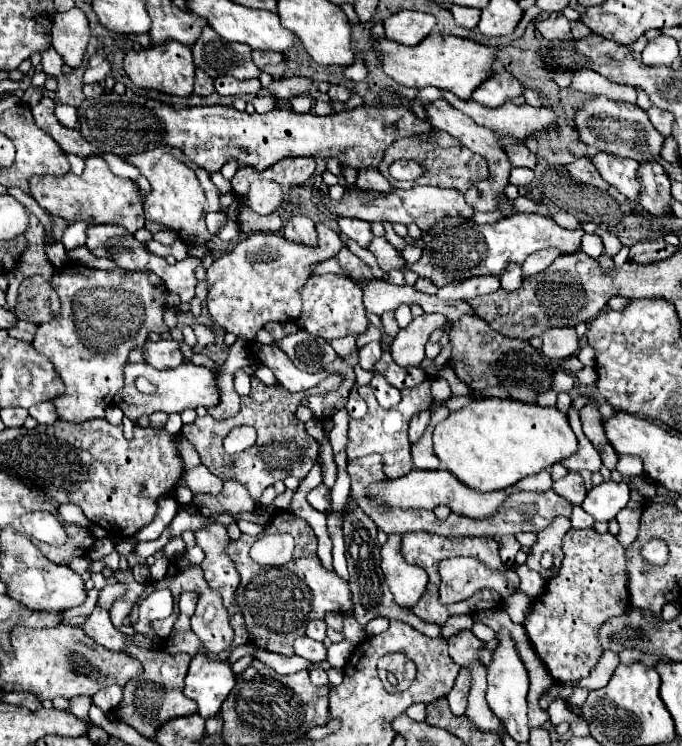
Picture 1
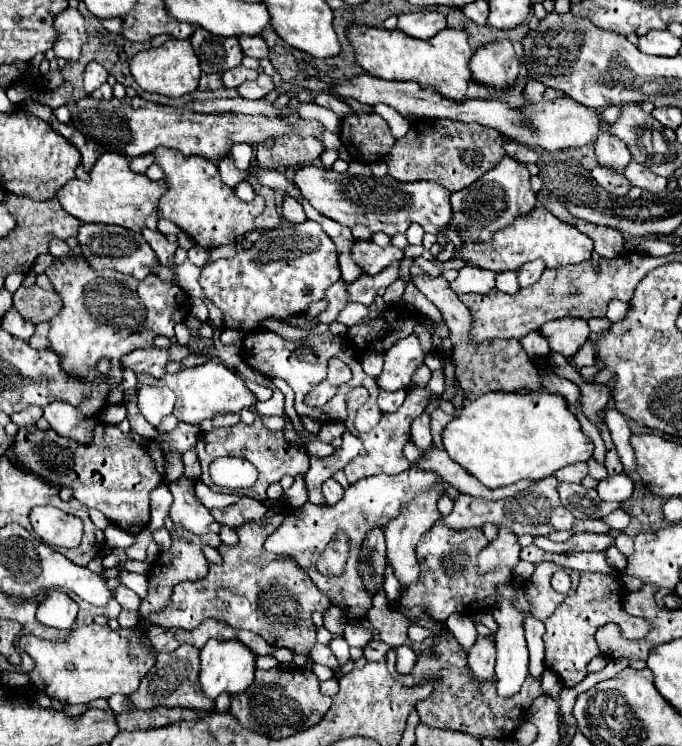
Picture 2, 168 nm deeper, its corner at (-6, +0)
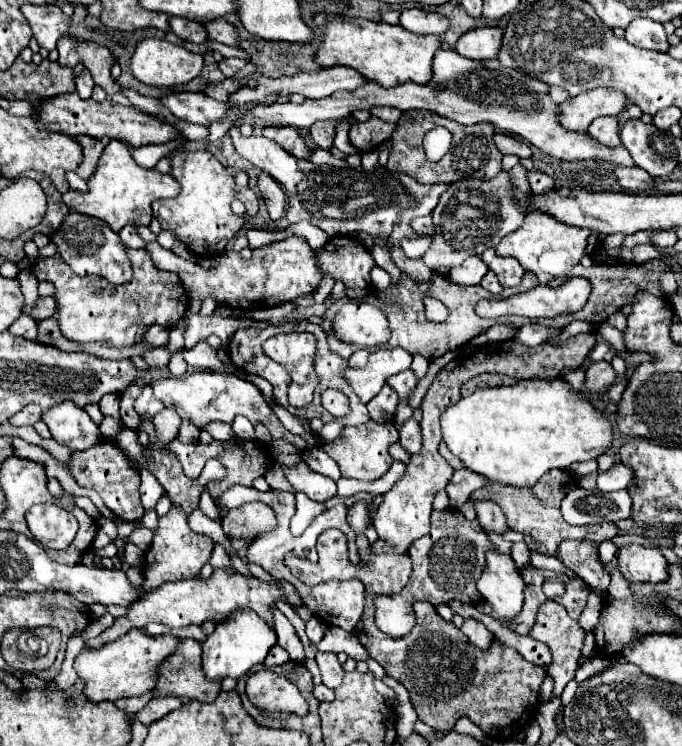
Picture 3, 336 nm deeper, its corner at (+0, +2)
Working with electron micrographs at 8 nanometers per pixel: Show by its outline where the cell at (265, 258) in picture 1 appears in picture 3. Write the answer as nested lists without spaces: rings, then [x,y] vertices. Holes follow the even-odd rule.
[[[297,235],[253,249],[253,257],[247,261],[239,253],[229,251],[221,255],[221,261],[217,263],[217,267],[211,267],[211,269],[203,269],[201,265],[187,261],[169,249],[163,249],[159,243],[147,243],[147,251],[151,253],[153,263],[159,269],[173,271],[181,277],[193,301],[203,301],[205,297],[213,295],[217,305],[231,307],[231,309],[249,311],[249,309],[277,307],[287,301],[295,301],[301,295],[313,293],[321,281],[321,271],[317,267],[313,249],[303,237],[297,237]],[[273,299],[285,299],[285,301],[273,301]]]

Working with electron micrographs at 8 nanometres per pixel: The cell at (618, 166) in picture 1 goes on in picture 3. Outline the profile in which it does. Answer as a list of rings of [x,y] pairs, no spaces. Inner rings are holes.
[[[603,117],[593,121],[593,125],[589,125],[589,137],[607,147],[621,147],[617,117]]]

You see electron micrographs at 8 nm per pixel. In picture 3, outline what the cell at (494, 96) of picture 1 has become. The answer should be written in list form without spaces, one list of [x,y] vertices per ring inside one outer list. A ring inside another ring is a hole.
[[[481,27],[465,33],[455,49],[459,55],[473,59],[473,61],[485,61],[485,59],[497,59],[501,49],[503,29],[499,27]]]

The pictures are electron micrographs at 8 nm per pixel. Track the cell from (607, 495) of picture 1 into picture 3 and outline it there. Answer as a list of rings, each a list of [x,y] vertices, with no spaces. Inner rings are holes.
[[[615,463],[609,471],[599,473],[597,477],[597,489],[601,493],[611,493],[611,491],[619,491],[619,489],[627,489],[629,483],[633,479],[633,471],[621,463]]]

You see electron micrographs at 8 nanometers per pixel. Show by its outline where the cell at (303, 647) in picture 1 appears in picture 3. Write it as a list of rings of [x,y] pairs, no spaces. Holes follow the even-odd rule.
[[[319,651],[315,661],[319,665],[319,671],[321,671],[321,677],[323,677],[323,685],[327,685],[331,689],[337,689],[337,685],[341,685],[343,675],[345,675],[343,667],[337,661],[337,655],[335,653]]]

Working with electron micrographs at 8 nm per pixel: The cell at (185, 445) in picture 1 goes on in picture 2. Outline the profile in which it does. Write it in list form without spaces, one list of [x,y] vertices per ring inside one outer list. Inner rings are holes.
[[[177,423],[177,427],[169,433],[167,441],[159,441],[159,447],[163,453],[167,453],[167,447],[173,447],[179,453],[185,453],[189,447],[193,447],[197,443],[201,435],[201,429],[197,425],[189,425],[189,423]]]

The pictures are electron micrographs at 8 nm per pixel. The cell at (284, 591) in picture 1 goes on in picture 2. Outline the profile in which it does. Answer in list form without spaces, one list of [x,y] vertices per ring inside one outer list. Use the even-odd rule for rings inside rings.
[[[277,513],[267,521],[241,525],[237,529],[239,543],[235,547],[219,547],[225,563],[221,567],[211,565],[205,579],[175,585],[171,603],[165,609],[155,611],[155,615],[147,615],[145,621],[161,627],[195,629],[205,619],[215,617],[217,621],[223,621],[231,627],[249,629],[261,635],[271,647],[287,647],[293,653],[309,653],[315,645],[315,625],[311,621],[311,613],[325,613],[329,599],[293,561],[271,555],[263,549],[265,537],[269,537],[269,533],[273,533],[283,519],[283,515]],[[245,537],[249,537],[247,547]]]

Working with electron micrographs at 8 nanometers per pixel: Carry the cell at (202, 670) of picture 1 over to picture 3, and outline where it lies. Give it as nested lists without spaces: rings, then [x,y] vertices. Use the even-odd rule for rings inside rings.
[[[239,611],[233,613],[235,617],[223,621],[217,625],[217,629],[205,639],[203,643],[203,671],[209,679],[225,679],[243,677],[253,665],[259,665],[265,661],[269,649],[277,643],[277,635],[261,617],[257,617],[253,611]]]

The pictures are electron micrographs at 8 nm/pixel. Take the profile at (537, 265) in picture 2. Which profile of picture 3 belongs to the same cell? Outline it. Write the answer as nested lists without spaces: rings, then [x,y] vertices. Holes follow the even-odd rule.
[[[487,249],[481,255],[481,261],[489,265],[489,269],[499,277],[503,287],[517,287],[525,275],[525,269],[515,257],[499,257],[495,249]]]

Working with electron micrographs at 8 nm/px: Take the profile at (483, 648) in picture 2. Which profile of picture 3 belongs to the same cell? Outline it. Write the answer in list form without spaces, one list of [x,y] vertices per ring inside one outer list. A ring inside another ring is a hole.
[[[465,619],[461,631],[469,639],[469,643],[473,643],[481,651],[487,651],[493,645],[493,633],[489,633],[487,627],[475,619]]]

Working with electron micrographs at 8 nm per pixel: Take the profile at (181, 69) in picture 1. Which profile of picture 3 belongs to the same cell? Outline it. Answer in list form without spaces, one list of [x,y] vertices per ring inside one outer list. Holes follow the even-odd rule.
[[[145,39],[137,45],[133,57],[131,57],[131,71],[133,77],[145,85],[155,85],[155,87],[173,87],[173,85],[183,85],[195,79],[203,69],[203,55],[201,53],[191,53],[179,45],[173,45],[163,39]]]

